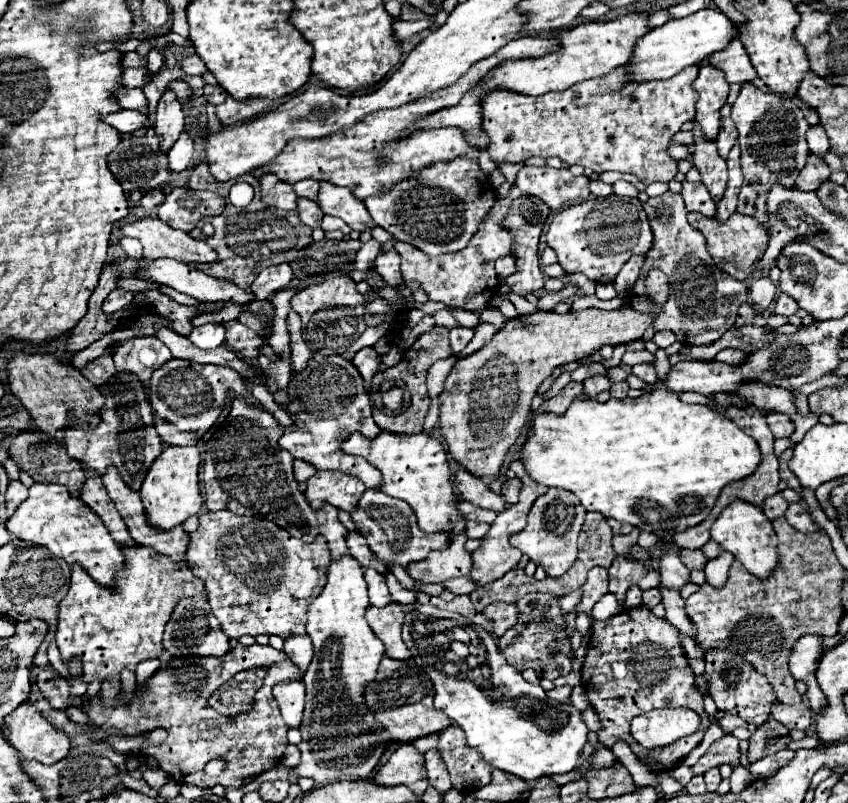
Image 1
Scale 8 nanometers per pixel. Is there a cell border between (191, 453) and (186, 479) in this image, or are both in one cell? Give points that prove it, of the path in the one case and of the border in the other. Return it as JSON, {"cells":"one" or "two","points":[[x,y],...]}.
{"cells":"one","points":[[187,466]]}

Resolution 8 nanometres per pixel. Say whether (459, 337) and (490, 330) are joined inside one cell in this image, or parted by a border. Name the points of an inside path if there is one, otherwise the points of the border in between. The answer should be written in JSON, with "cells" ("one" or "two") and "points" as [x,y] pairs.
{"cells":"two","points":[[456,355],[463,351],[466,348],[466,346],[468,346],[468,344],[470,343],[475,334],[474,328]]}

